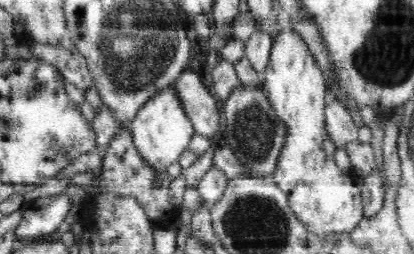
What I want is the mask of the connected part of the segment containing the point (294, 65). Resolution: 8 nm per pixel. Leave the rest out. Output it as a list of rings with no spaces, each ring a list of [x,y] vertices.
[[[283,29],[273,39],[262,84],[269,104],[273,105],[275,115],[287,127],[287,136],[285,136],[281,156],[277,160],[277,166],[271,178],[285,195],[287,205],[312,234],[316,236],[350,235],[365,214],[364,205],[359,183],[353,182],[353,175],[341,170],[334,159],[335,151],[338,148],[335,147],[335,143],[330,139],[325,128],[324,106],[326,104],[323,96],[327,89],[326,78],[317,65],[313,53],[309,51],[309,45],[298,32],[293,29]]]

